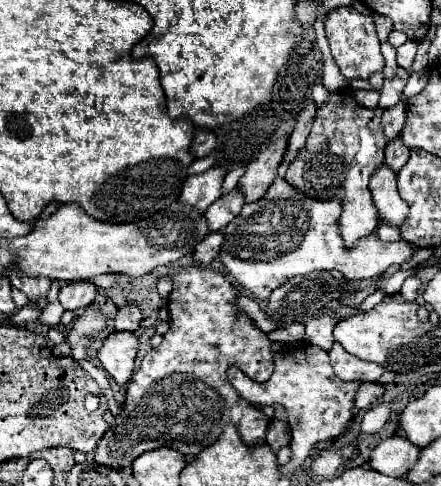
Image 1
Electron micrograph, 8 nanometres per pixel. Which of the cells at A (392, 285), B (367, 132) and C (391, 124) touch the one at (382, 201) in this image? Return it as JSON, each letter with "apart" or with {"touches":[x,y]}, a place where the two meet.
{"A":"apart","B":{"touches":[371,193]},"C":"apart"}

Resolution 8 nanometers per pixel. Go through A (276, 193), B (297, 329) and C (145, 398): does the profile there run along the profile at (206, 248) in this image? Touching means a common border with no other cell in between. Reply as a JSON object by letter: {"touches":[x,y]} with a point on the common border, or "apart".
{"A":{"touches":[222,244]},"B":"apart","C":{"touches":[201,265]}}

